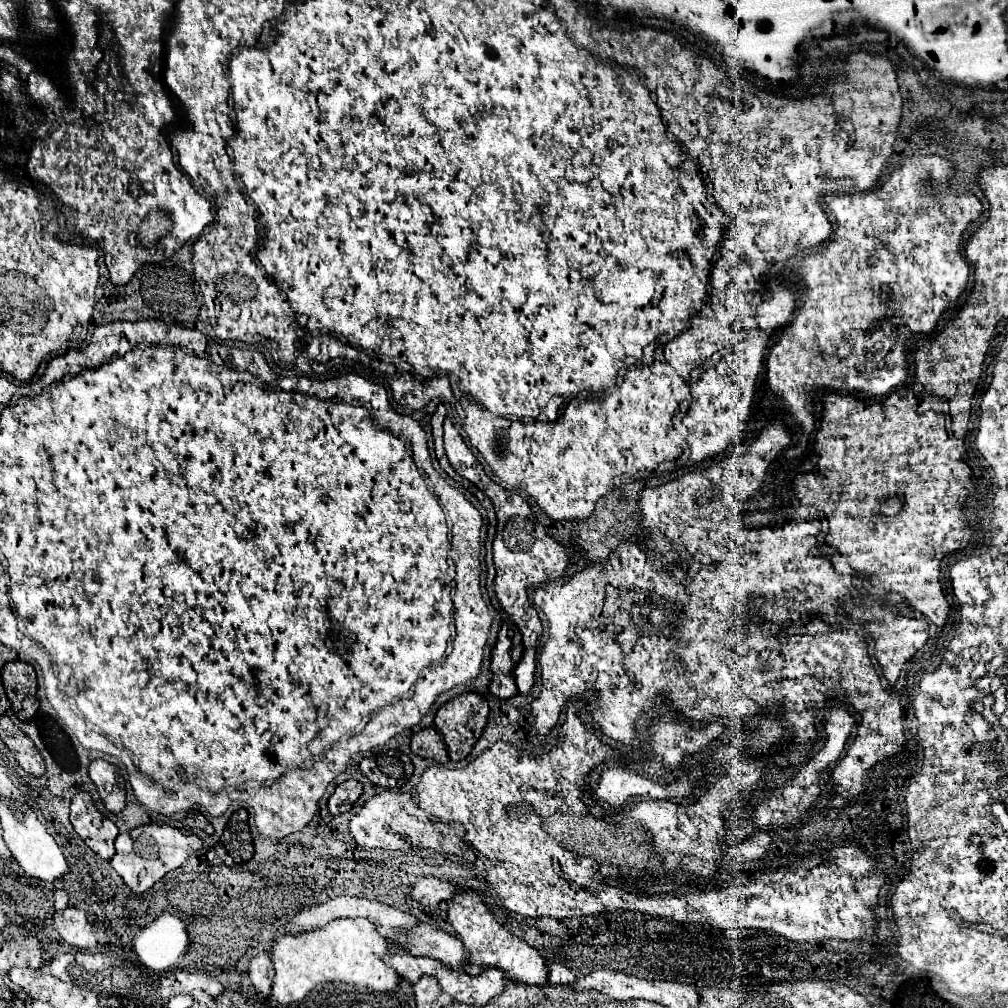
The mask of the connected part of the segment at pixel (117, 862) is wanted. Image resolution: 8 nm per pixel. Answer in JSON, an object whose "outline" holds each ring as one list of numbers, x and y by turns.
{"outline":[[144,824,130,832,118,834,116,838,116,854,112,856,112,868,122,876,124,884,134,892,142,894,152,888,166,872,182,866,188,856,202,848,202,840,196,834,182,834,178,828,172,826,158,826,158,824]]}

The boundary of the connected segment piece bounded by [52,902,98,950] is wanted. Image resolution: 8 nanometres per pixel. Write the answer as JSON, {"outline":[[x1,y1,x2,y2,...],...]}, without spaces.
{"outline":[[68,902,68,908,64,908,62,912,54,912,52,918,54,918,54,926,64,942,68,942,76,948,84,948,84,950,98,946,92,924,88,922,88,916,84,910,78,910,78,908,70,906,70,902]]}

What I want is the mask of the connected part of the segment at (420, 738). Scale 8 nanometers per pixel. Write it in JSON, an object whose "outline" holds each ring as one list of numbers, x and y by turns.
{"outline":[[424,728,420,732,416,732,412,736,410,742,410,750,420,756,420,758,428,758,428,760,436,760,436,762,448,762,448,752,446,746,442,742,442,736,436,728]]}

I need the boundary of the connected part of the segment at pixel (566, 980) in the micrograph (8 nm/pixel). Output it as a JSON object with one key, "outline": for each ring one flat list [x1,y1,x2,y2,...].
{"outline":[[548,964,550,968,550,984,574,984,580,980,574,970,562,966,562,964]]}

